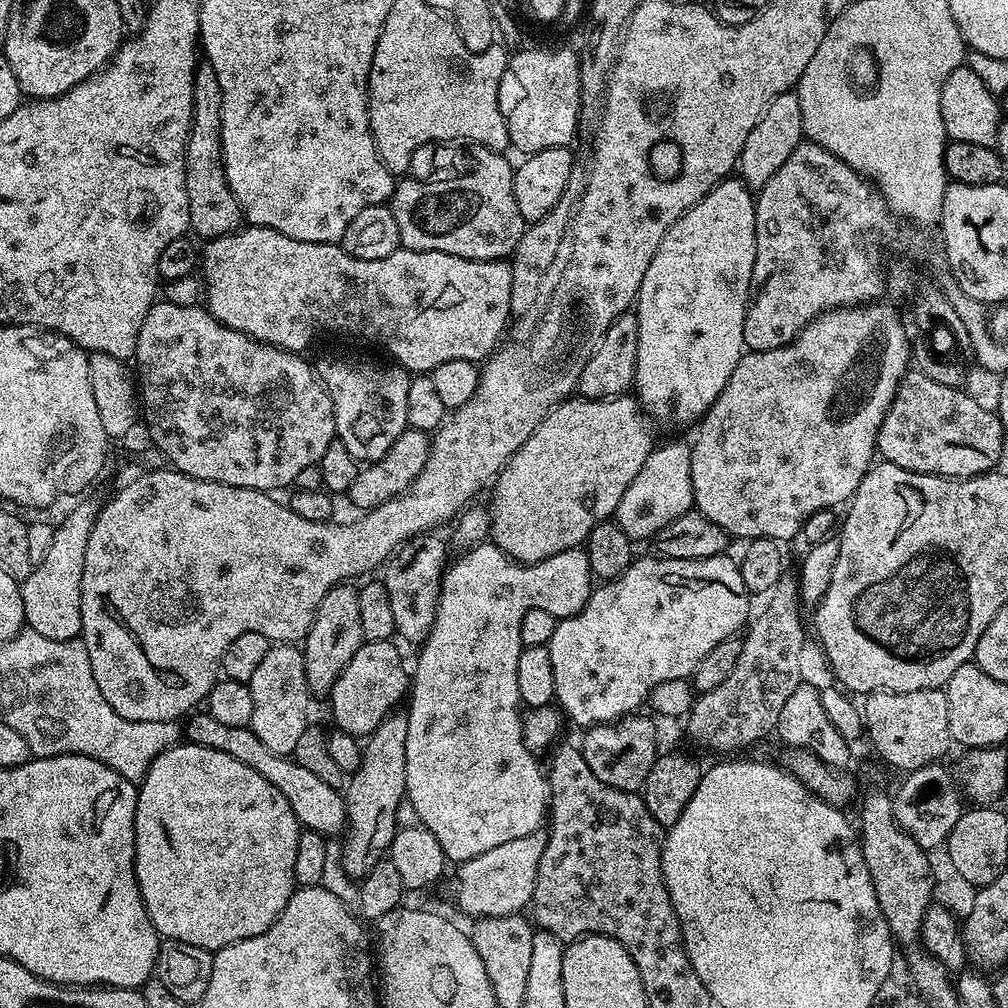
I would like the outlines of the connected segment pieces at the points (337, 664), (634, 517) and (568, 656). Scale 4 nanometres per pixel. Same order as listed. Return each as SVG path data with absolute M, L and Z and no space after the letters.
M351 583L336 584L318 602L318 610L308 635L302 641L304 653L304 669L309 693L313 697L327 697L332 691L334 682L342 674L342 670L354 658L354 654L365 643L362 634L362 614L358 607L359 591Z
M664 444L653 447L652 453L642 462L638 478L630 482L622 502L618 502L615 523L633 542L655 537L667 524L682 514L693 511L692 479L690 478L691 447L685 444Z
M651 555L644 556L641 560L640 557L633 559L631 566L619 578L593 587L583 610L576 616L563 617L557 623L554 634L546 646L550 654L550 666L554 666L555 703L562 709L563 715L567 719L569 716L576 724L584 724L583 726L606 724L635 713L639 709L636 707L647 701L648 693L654 686L658 686L662 682L691 677L699 668L700 663L708 657L710 650L714 650L714 646L718 646L718 642L733 639L749 623L748 599L750 599L750 593L746 582L742 582L739 563L735 559L731 560L731 555L711 556L701 560L665 560L659 555Z

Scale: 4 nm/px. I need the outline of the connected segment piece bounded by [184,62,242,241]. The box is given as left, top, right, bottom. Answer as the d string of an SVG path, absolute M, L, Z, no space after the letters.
M206 62L201 63L196 69L194 78L194 106L192 107L192 128L188 131L188 150L184 158L184 173L188 187L188 205L190 206L190 228L197 237L204 236L205 241L215 236L229 236L237 231L242 224L240 203L228 188L228 181L222 175L222 86L218 86L218 74Z

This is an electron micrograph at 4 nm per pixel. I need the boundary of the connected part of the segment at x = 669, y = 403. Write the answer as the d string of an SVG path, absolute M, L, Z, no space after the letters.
M739 178L721 180L702 202L686 210L686 214L666 230L658 254L650 258L650 267L646 269L646 278L642 278L640 295L634 305L638 322L634 392L649 417L695 425L704 419L718 394L722 394L730 382L730 374L734 374L734 366L738 366L746 352L744 319L754 288L755 261L756 202L748 185Z

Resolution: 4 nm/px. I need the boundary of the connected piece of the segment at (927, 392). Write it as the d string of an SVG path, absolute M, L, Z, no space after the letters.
M909 370L882 422L876 447L887 463L911 472L967 478L982 476L999 465L1004 436L1006 430L993 409L983 408L960 388L942 386L919 370Z

